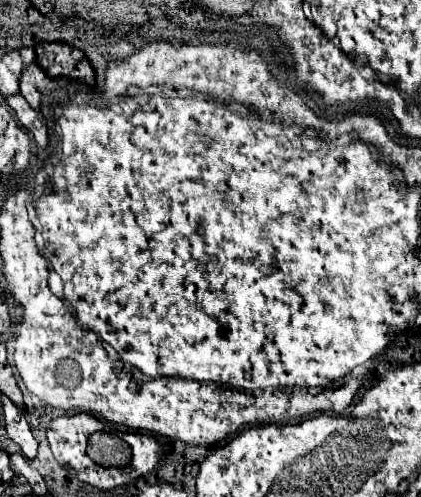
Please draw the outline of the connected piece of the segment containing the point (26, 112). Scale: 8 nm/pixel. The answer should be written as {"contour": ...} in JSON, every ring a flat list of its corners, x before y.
{"contour":[[11,95,11,97,7,97,7,103,9,103,9,107,17,113,17,119,21,121,21,125,23,125,27,131,33,133,37,145,45,149,45,147,47,147,47,127,45,127,43,115,41,115,39,111,31,109,31,107,27,105,27,101,23,101,21,95]]}

